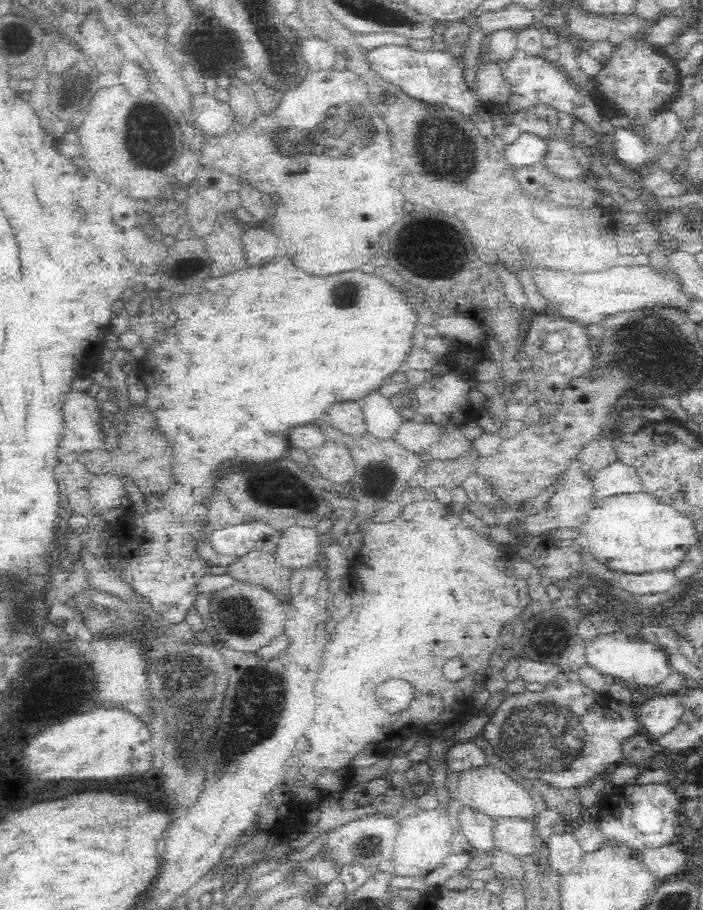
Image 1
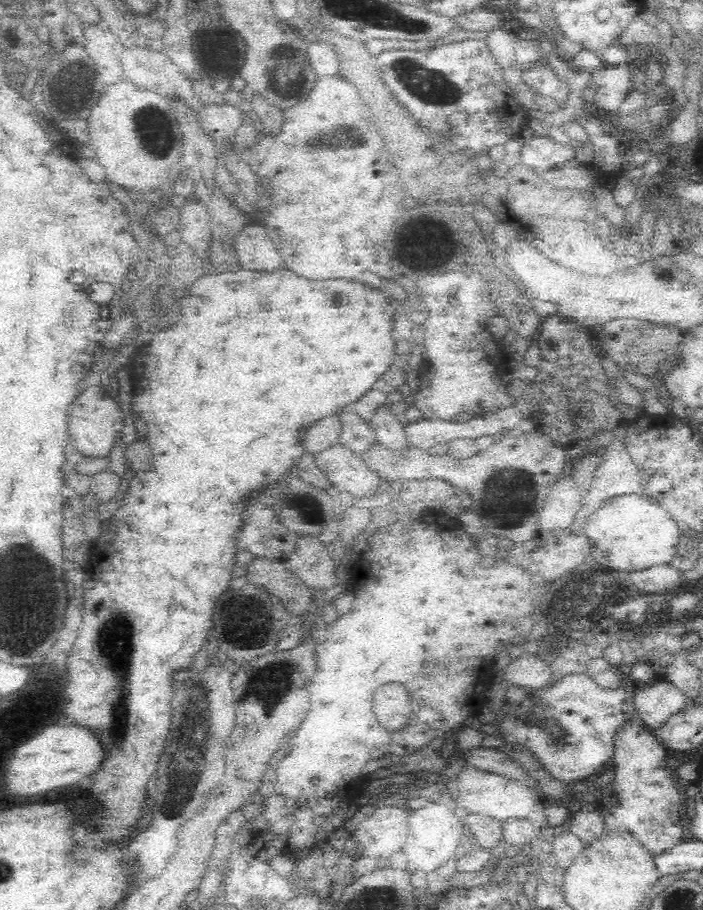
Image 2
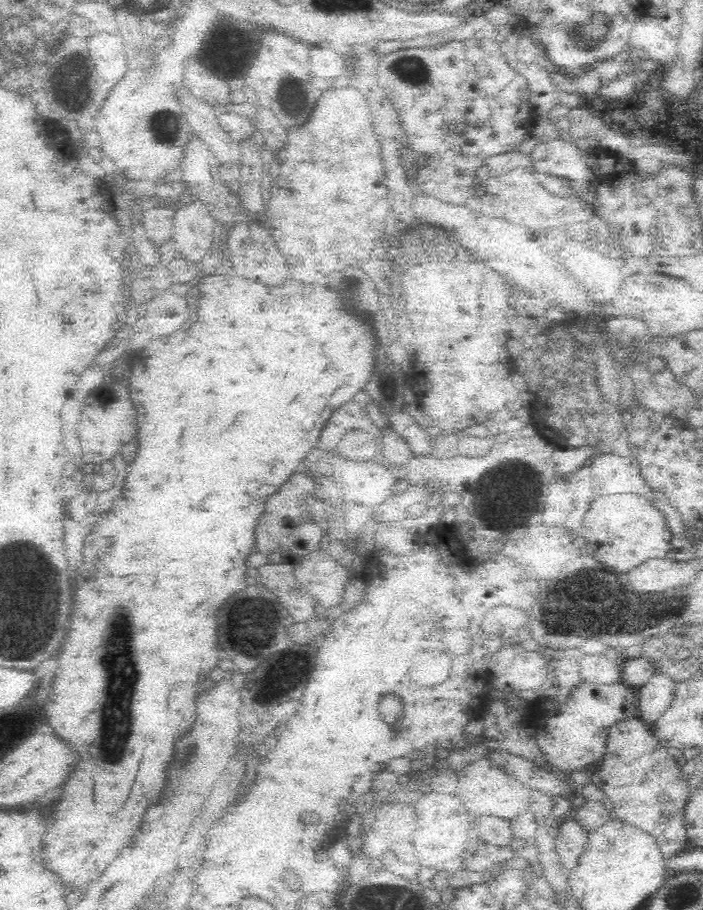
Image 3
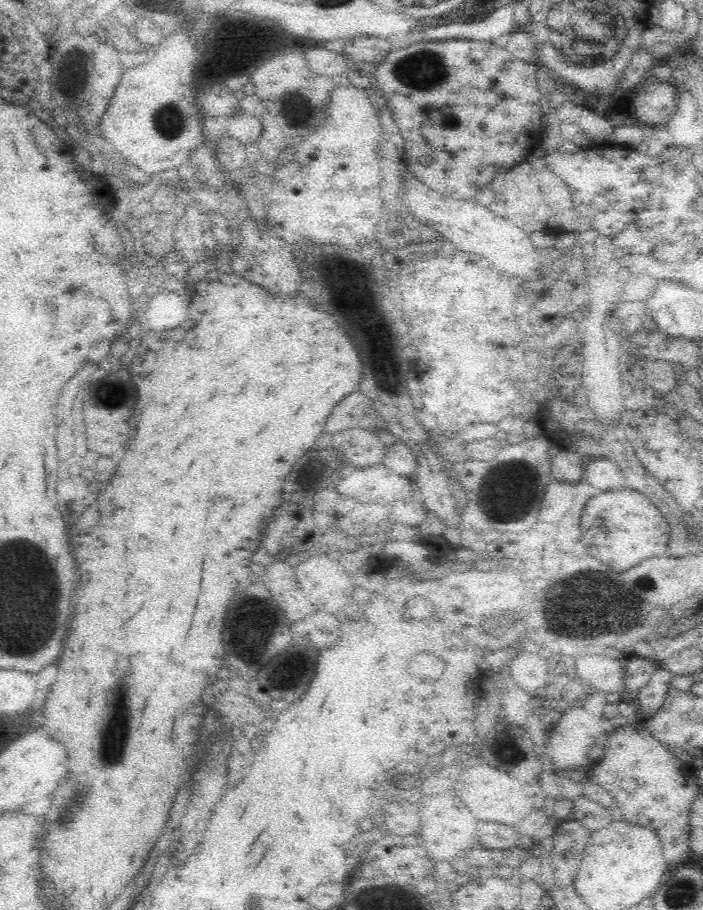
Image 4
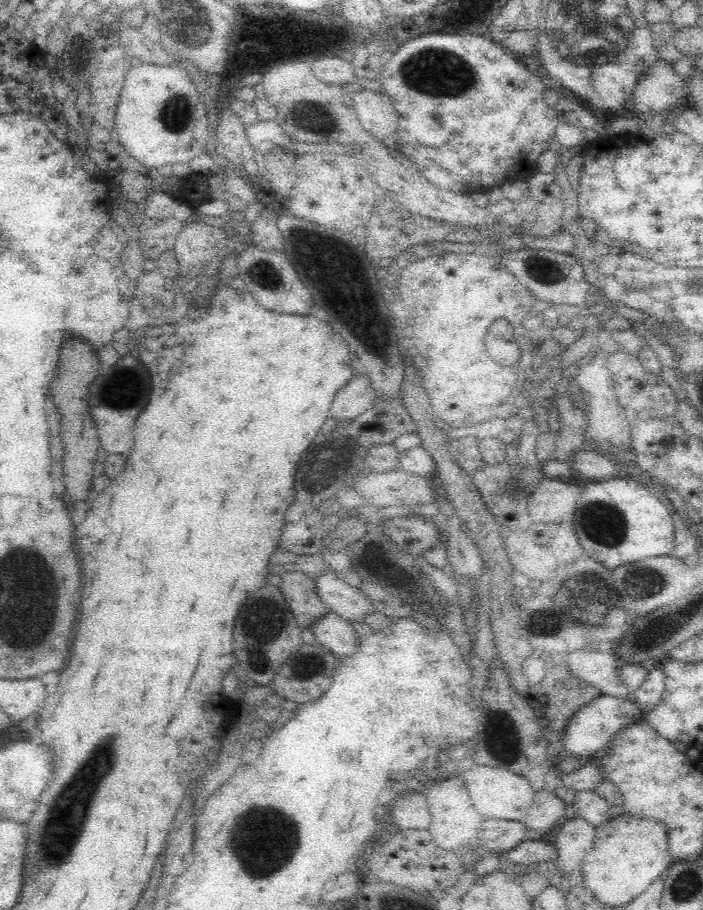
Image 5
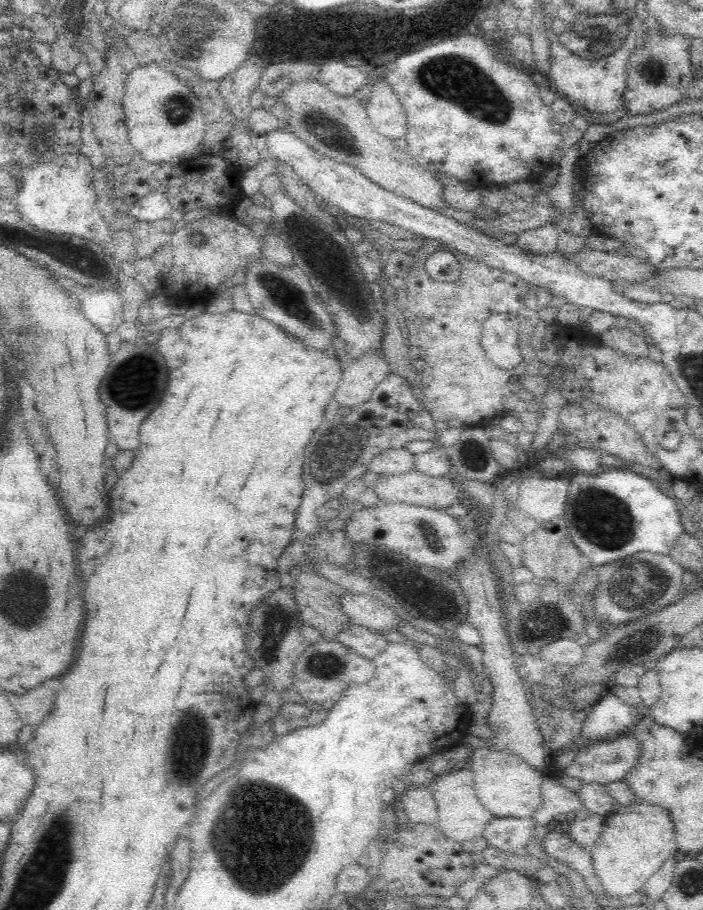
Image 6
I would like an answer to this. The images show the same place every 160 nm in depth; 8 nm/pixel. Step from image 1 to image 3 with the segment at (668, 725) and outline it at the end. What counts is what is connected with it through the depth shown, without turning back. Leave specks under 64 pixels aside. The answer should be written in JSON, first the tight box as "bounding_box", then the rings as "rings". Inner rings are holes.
{"bounding_box":[636,670,675,724],"rings":[[[657,670],[636,690],[636,705],[640,718],[647,724],[653,723],[669,707],[673,697],[675,681],[664,671]]]}

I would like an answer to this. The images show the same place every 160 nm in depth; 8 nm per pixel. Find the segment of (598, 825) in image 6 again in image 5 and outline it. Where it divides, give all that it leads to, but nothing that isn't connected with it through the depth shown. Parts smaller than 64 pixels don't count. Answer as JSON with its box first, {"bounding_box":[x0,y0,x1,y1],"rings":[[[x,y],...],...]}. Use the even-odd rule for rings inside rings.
{"bounding_box":[554,813,595,879],"rings":[[[571,813],[560,823],[554,832],[557,864],[562,868],[563,879],[570,874],[578,874],[580,864],[591,849],[595,837],[595,827]]]}

